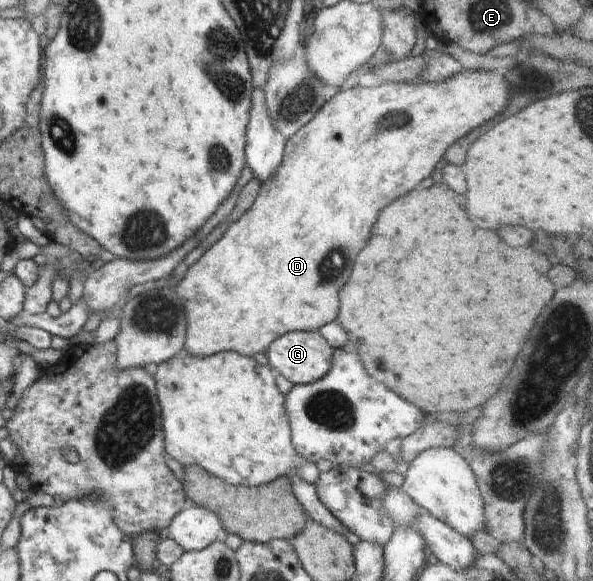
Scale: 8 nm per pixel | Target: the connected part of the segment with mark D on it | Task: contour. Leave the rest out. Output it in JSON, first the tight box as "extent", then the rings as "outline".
{"extent":[174,68,511,357],"outline":[[[465,68],[458,74],[440,82],[426,82],[419,79],[406,83],[382,82],[373,87],[357,85],[348,90],[338,90],[326,104],[320,107],[310,122],[307,122],[296,134],[287,139],[278,172],[271,179],[262,183],[252,206],[226,229],[222,238],[210,246],[195,264],[188,267],[182,281],[177,284],[177,287],[174,287],[184,303],[188,320],[188,336],[186,336],[184,352],[192,352],[196,356],[203,357],[223,351],[238,351],[244,356],[254,357],[254,354],[258,354],[258,352],[266,354],[270,343],[287,332],[318,331],[320,326],[333,320],[336,321],[339,313],[340,289],[344,286],[344,282],[348,282],[356,254],[368,244],[368,236],[378,218],[378,212],[386,204],[390,204],[396,198],[400,198],[402,194],[410,192],[422,179],[430,177],[438,161],[442,160],[446,152],[451,151],[451,144],[455,144],[459,138],[470,131],[480,129],[486,125],[486,122],[494,122],[494,118],[498,118],[508,108],[508,104],[511,102],[511,92],[511,84],[504,74],[484,70],[472,71]]]}

